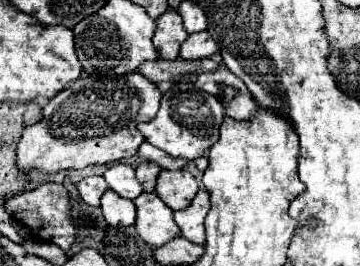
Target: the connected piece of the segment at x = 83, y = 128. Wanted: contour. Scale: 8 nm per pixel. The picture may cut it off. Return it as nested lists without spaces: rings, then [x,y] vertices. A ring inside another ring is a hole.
[[[139,72],[105,78],[103,90],[89,90],[89,88],[77,90],[73,86],[67,86],[63,92],[59,92],[59,96],[51,98],[49,104],[43,108],[43,120],[23,130],[21,142],[17,146],[17,168],[21,172],[39,170],[39,172],[55,174],[71,168],[81,170],[89,164],[109,164],[109,162],[119,162],[123,158],[131,158],[137,154],[137,148],[143,142],[143,134],[137,132],[135,126],[139,122],[147,122],[155,118],[159,110],[159,100],[161,100],[161,90]]]

